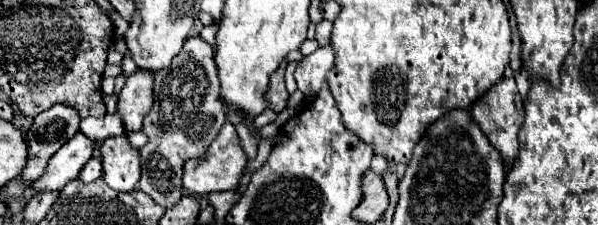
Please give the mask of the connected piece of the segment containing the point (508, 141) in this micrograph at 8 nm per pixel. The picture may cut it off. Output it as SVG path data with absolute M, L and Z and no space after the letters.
M503 77L501 81L497 81L491 89L487 89L487 93L483 93L483 97L479 97L479 101L475 101L475 105L471 105L471 113L483 133L489 137L489 141L499 149L501 157L505 159L505 165L509 165L515 157L515 149L519 149L517 133L523 125L523 99L517 91L515 79Z

